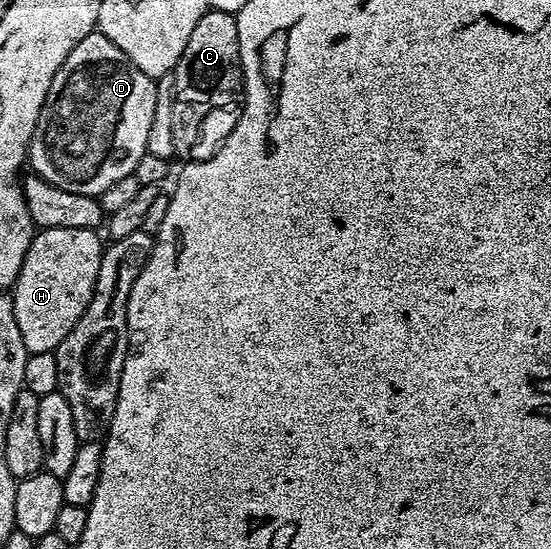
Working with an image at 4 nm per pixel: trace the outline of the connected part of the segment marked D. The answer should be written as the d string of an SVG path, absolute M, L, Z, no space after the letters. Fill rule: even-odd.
M97 29L91 31L76 45L73 53L65 57L61 69L57 69L53 77L53 85L49 85L45 105L31 138L30 170L49 181L49 185L57 185L57 189L78 195L101 196L109 185L121 181L121 177L134 175L137 161L147 154L153 113L157 113L156 80L141 73L141 69L137 69L137 65L109 41L109 37Z

